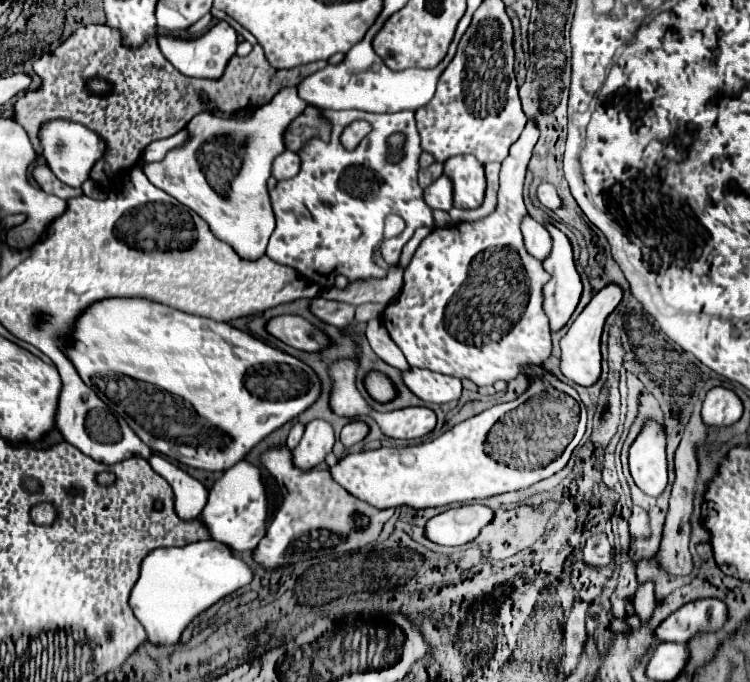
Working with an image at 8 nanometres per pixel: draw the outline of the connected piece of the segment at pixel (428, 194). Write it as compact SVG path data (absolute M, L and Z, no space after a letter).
M442 175L438 181L434 181L430 187L426 187L424 189L424 201L432 209L450 211L452 209L452 187L450 187L450 179L446 179L446 175Z

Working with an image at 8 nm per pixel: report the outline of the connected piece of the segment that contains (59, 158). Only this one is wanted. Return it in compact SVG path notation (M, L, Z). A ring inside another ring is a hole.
M62 119L48 121L46 125L42 125L40 141L42 141L42 147L44 147L42 155L48 161L48 167L52 169L52 173L62 183L66 183L70 187L80 187L88 179L88 173L90 173L92 165L102 157L102 153L106 149L102 139L94 131L86 129L84 125L62 121Z

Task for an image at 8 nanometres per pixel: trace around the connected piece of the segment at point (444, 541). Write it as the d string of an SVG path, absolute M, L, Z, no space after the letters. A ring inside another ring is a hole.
M470 503L462 507L448 509L432 517L426 525L426 537L440 545L466 545L474 541L480 531L492 523L494 513L488 505Z

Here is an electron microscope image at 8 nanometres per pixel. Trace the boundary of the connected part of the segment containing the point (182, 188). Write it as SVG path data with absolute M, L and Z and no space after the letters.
M286 87L286 89L278 91L278 95L274 95L274 99L270 103L262 105L260 109L256 109L244 117L232 115L228 119L222 119L212 113L200 113L186 125L190 139L186 139L186 143L182 143L182 147L168 151L162 161L142 163L144 173L154 187L166 191L174 199L178 199L182 205L186 205L188 209L198 213L210 225L212 233L218 239L232 245L234 251L242 259L254 261L264 255L268 239L276 227L276 219L274 219L274 211L272 211L272 203L270 203L270 195L268 195L268 187L266 187L268 179L272 177L272 163L282 151L286 151L286 147L284 147L286 127L292 123L292 119L302 115L302 111L306 107L308 105L304 99L300 99L296 87Z

